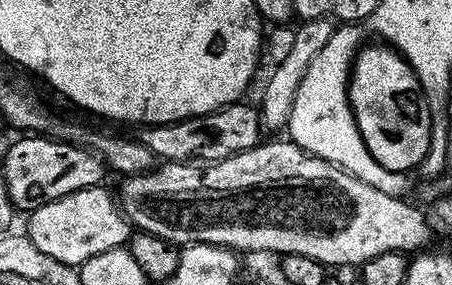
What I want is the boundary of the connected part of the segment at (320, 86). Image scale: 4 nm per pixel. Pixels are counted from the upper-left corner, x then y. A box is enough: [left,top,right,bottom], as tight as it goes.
[285,23,407,197]

